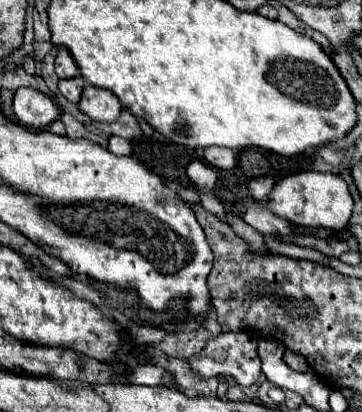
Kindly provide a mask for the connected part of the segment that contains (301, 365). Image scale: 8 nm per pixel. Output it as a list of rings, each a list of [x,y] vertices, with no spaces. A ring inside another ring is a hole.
[[[289,349],[285,350],[283,360],[291,369],[295,369],[295,371],[307,371],[307,369],[309,369],[305,357],[303,357],[303,355],[297,355],[297,353],[293,353],[293,351]]]

